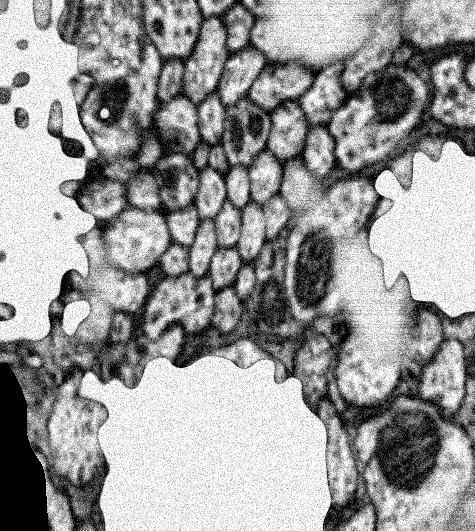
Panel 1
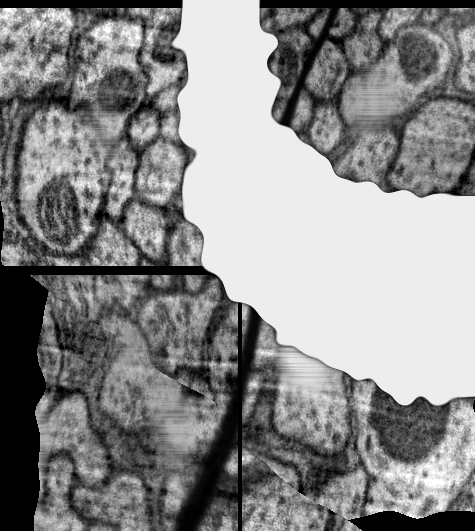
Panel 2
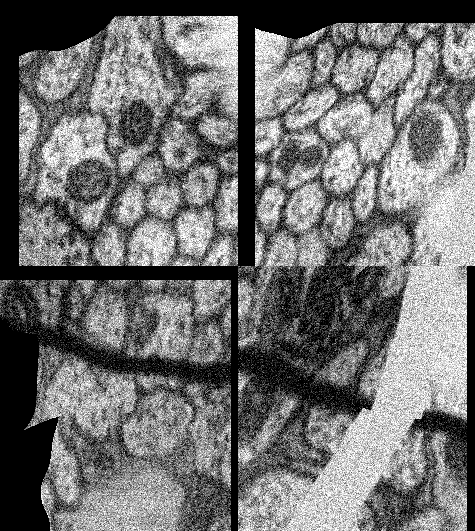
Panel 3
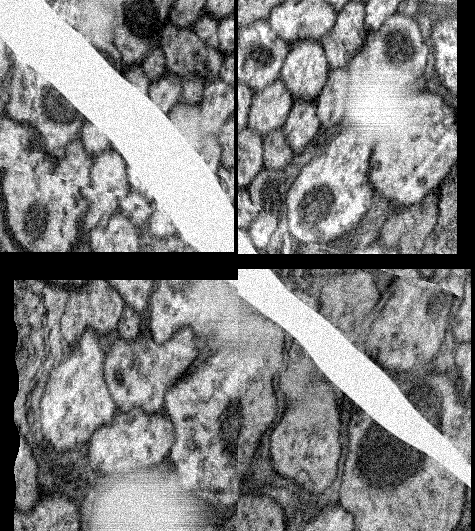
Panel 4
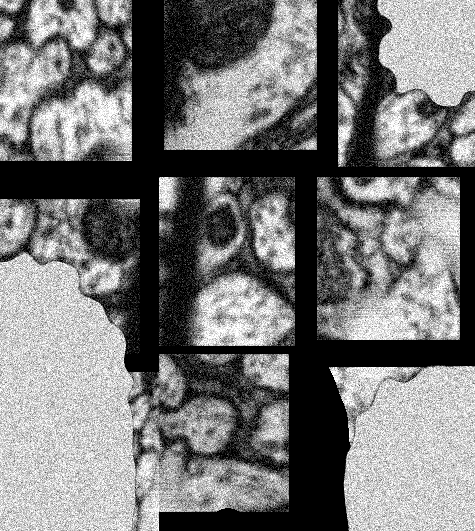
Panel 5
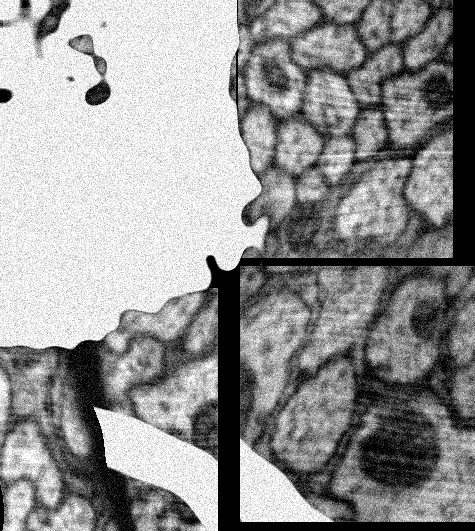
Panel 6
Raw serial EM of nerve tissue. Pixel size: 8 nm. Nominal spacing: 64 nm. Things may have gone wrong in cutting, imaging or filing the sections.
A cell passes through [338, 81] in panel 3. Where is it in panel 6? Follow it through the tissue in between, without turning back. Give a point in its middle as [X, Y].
[340, 1]

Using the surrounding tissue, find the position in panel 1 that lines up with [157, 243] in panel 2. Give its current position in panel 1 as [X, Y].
[135, 297]

